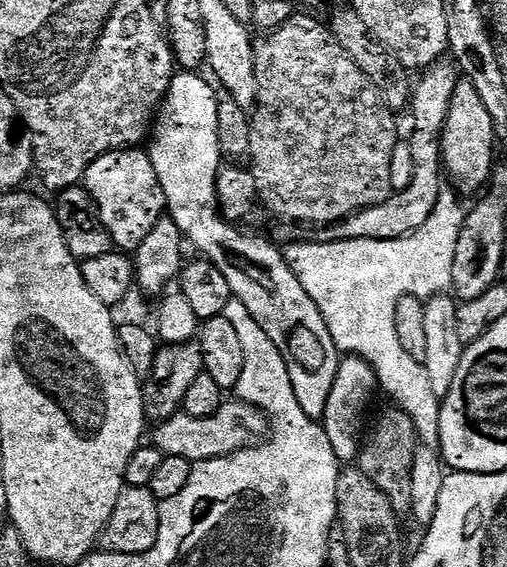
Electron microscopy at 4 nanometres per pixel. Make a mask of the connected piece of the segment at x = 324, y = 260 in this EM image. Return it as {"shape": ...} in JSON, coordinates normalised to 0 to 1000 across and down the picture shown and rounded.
{"shape":[[[872,332],[866,358],[858,358],[858,372],[850,372],[850,386],[826,400],[811,414],[777,425],[755,422],[692,422],[690,425],[594,425],[572,439],[560,441],[574,478],[598,499],[598,513],[621,527],[621,541],[637,556],[645,570],[645,584],[653,584],[653,598],[661,598],[667,617],[680,626],[702,626],[726,637],[728,646],[744,656],[746,674],[775,686],[781,720],[793,721],[819,746],[828,783],[840,792],[868,794],[866,732],[872,702],[858,697],[850,683],[850,668],[842,668],[842,654],[832,638],[811,633],[803,619],[787,605],[787,591],[779,591],[779,541],[787,527],[797,524],[828,524],[844,527],[858,517],[886,517],[890,499],[890,469],[897,464],[897,434],[905,429],[905,407],[917,399],[919,370],[909,369],[911,349],[892,332]]]}

